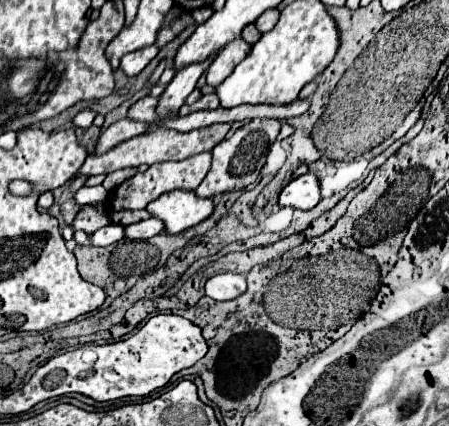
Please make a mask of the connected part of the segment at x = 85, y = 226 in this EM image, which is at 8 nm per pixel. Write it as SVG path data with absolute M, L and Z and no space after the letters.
M83 205L83 207L77 211L77 215L75 215L73 227L75 227L75 229L83 229L83 231L89 235L89 233L93 233L93 229L103 227L103 225L107 225L107 223L109 223L107 215L99 213L93 205Z

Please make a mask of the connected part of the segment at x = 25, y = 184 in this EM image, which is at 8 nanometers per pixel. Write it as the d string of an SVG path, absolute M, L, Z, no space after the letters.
M14 180L9 184L9 191L14 195L27 195L33 191L33 185L29 181Z

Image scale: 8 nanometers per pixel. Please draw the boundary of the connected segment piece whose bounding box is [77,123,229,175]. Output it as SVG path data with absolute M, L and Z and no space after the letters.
M215 123L215 125L209 125L209 127L199 127L199 129L193 129L189 133L181 133L181 131L175 131L175 129L157 129L153 133L143 133L143 135L137 135L129 141L123 141L119 145L115 145L111 151L107 151L105 155L89 155L83 163L83 167L79 169L77 175L99 175L99 173L111 173L111 171L117 171L117 169L123 169L123 167L137 167L141 163L147 163L147 165L153 165L153 163L159 163L159 161L177 161L177 159L185 159L185 157L191 157L195 153L201 153L201 151L211 151L213 145L217 145L217 141L221 141L229 131L229 123Z

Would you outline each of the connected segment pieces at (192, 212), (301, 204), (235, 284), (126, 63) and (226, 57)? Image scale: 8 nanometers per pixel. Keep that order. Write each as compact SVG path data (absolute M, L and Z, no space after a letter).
M169 191L145 207L163 221L165 233L181 233L201 223L213 211L213 199L199 199L193 191Z
M305 173L293 179L287 187L283 187L279 195L281 207L295 207L295 209L313 209L319 203L319 181L313 173Z
M221 273L213 275L205 283L205 293L215 301L229 301L245 293L245 277L239 273Z
M151 45L151 47L145 47L145 49L139 49L135 53L129 53L129 55L123 55L121 57L121 63L119 63L119 69L123 69L125 75L137 75L155 55L157 55L157 47Z
M241 37L233 39L231 43L227 43L217 53L217 57L211 61L211 65L207 69L207 83L213 85L213 87L221 85L221 81L225 81L233 73L235 65L239 65L247 57L249 49L251 49L251 45Z

